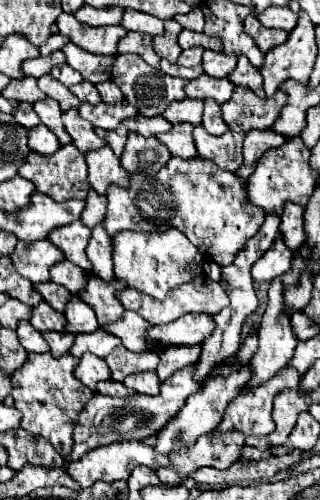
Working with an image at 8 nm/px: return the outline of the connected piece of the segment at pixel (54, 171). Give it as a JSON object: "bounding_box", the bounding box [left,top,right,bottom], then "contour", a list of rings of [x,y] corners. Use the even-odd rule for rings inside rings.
{"bounding_box":[18,144,90,200],"contour":[[[66,144],[66,146],[58,148],[50,156],[42,156],[38,152],[30,152],[26,164],[20,168],[18,174],[22,178],[34,182],[38,192],[48,194],[54,200],[70,200],[70,198],[84,200],[88,190],[90,190],[90,184],[88,184],[88,178],[86,178],[86,160],[76,148],[72,148],[72,144]]]}

